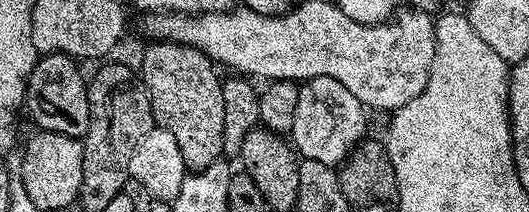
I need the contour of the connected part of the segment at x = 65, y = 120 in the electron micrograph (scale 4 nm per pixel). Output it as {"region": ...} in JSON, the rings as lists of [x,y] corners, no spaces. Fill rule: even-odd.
{"region":[[[40,55],[37,58],[34,69],[28,75],[26,111],[28,107],[39,130],[83,140],[90,129],[90,101],[86,75],[84,79],[80,67],[81,64],[70,55]]]}

